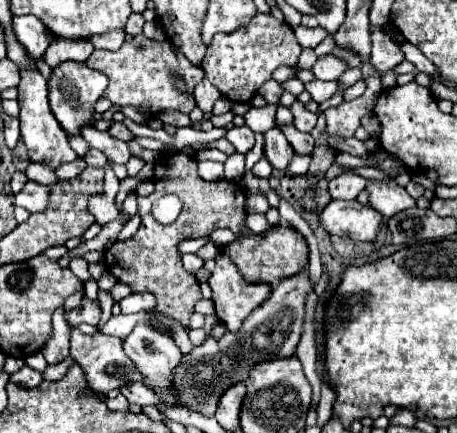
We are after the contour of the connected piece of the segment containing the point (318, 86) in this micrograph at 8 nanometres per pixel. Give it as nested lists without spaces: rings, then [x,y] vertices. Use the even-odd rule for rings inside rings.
[[[313,79],[313,81],[305,83],[305,89],[309,91],[309,95],[311,95],[311,99],[315,103],[323,103],[325,99],[329,99],[337,91],[337,81],[319,81],[319,79]]]

